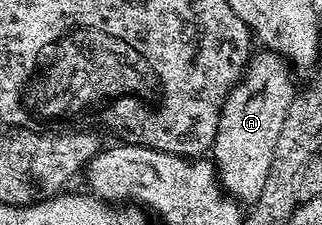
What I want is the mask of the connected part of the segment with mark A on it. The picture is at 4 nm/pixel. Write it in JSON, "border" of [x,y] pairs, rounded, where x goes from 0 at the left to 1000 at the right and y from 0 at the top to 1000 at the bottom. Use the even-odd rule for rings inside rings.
{"border":[[[804,222],[767,271],[755,338],[699,436],[686,524],[674,542],[661,724],[680,769],[683,818],[745,898],[792,898],[823,831],[860,609],[922,413],[904,338],[907,307],[876,249]]]}

